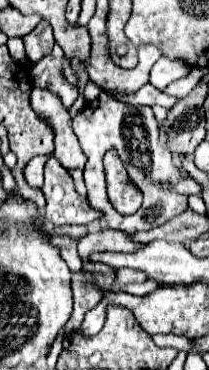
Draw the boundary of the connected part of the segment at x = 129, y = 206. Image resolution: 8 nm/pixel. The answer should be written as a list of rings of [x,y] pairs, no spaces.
[[[116,151],[106,153],[104,167],[106,167],[106,181],[108,181],[108,197],[112,205],[124,215],[138,211],[138,207],[142,205],[142,193],[128,183],[126,169]]]

